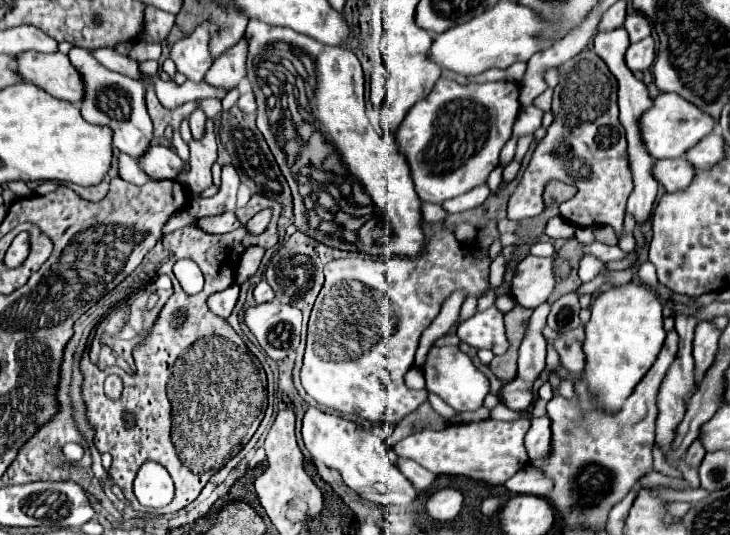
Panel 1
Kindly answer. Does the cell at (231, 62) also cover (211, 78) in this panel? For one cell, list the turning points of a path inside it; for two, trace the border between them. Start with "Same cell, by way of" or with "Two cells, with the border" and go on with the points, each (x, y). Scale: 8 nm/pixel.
Same cell, by way of (223, 72)

